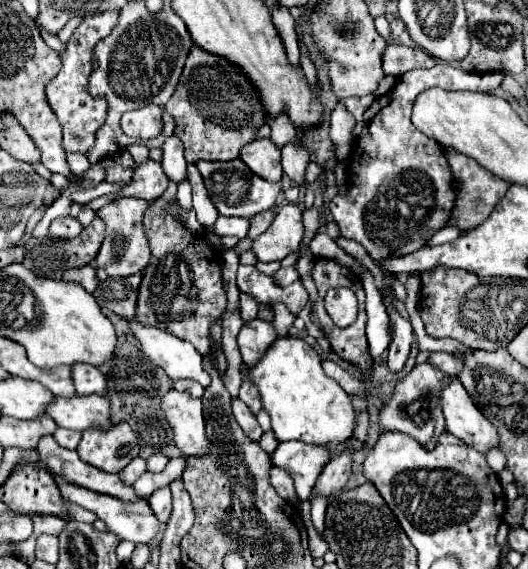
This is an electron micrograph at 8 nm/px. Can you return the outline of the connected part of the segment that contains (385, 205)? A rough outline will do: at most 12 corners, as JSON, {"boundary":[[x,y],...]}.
{"boundary":[[447,63],[365,111],[329,209],[375,263],[421,249],[455,205],[443,147],[411,123],[429,87],[491,93]]}

